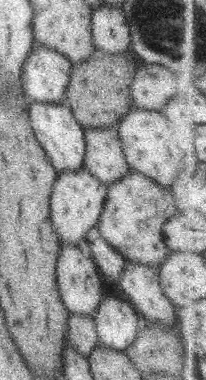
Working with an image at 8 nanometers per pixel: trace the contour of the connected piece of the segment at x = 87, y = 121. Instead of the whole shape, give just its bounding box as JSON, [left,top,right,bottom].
[65,49,137,129]

